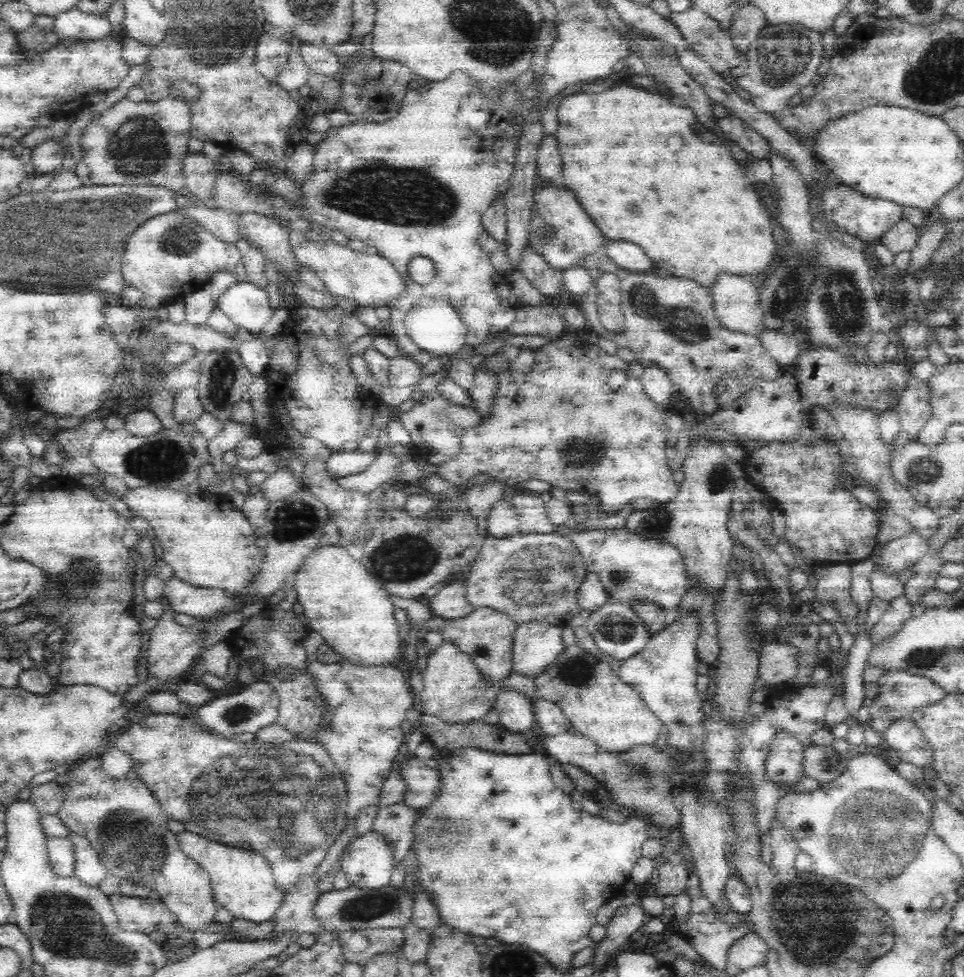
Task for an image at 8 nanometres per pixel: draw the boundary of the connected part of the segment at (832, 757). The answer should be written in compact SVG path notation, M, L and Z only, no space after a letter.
M810 746L804 752L804 772L806 777L827 783L838 778L847 767L848 759L838 753L833 746Z

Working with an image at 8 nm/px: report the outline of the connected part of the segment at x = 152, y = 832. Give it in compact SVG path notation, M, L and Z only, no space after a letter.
M98 754L84 760L67 773L68 778L62 784L65 799L57 812L67 829L85 836L94 848L100 850L101 859L108 873L115 874L120 881L126 878L141 880L153 888L153 894L162 899L166 908L184 929L193 933L208 932L208 926L215 922L214 917L218 910L210 886L210 877L194 860L181 851L177 836L168 828L169 818L146 784L133 770L121 779L108 777L102 768L102 761Z

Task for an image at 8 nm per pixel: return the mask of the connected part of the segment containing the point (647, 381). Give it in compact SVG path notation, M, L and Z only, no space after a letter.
M656 365L646 367L640 379L644 392L654 404L673 411L671 402L675 386L665 370Z

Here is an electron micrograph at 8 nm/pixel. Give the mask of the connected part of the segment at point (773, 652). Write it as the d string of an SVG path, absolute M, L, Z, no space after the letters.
M786 642L762 645L759 655L759 677L770 687L791 680L798 674L801 654Z

